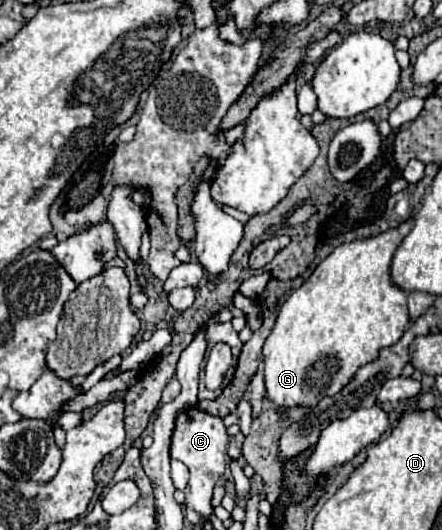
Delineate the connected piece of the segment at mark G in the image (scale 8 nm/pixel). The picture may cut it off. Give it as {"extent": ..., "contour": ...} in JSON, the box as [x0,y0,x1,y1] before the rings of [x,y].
{"extent":[264,219,414,407],"contour":[[[414,219],[402,221],[398,227],[388,229],[374,237],[356,239],[336,247],[312,275],[292,291],[292,295],[280,307],[276,325],[264,343],[264,381],[266,395],[276,407],[288,405],[316,405],[324,395],[336,395],[348,379],[364,365],[376,359],[380,347],[394,345],[406,327],[410,325],[406,299],[408,293],[402,291],[390,279],[390,265],[396,247],[414,227]]]}

